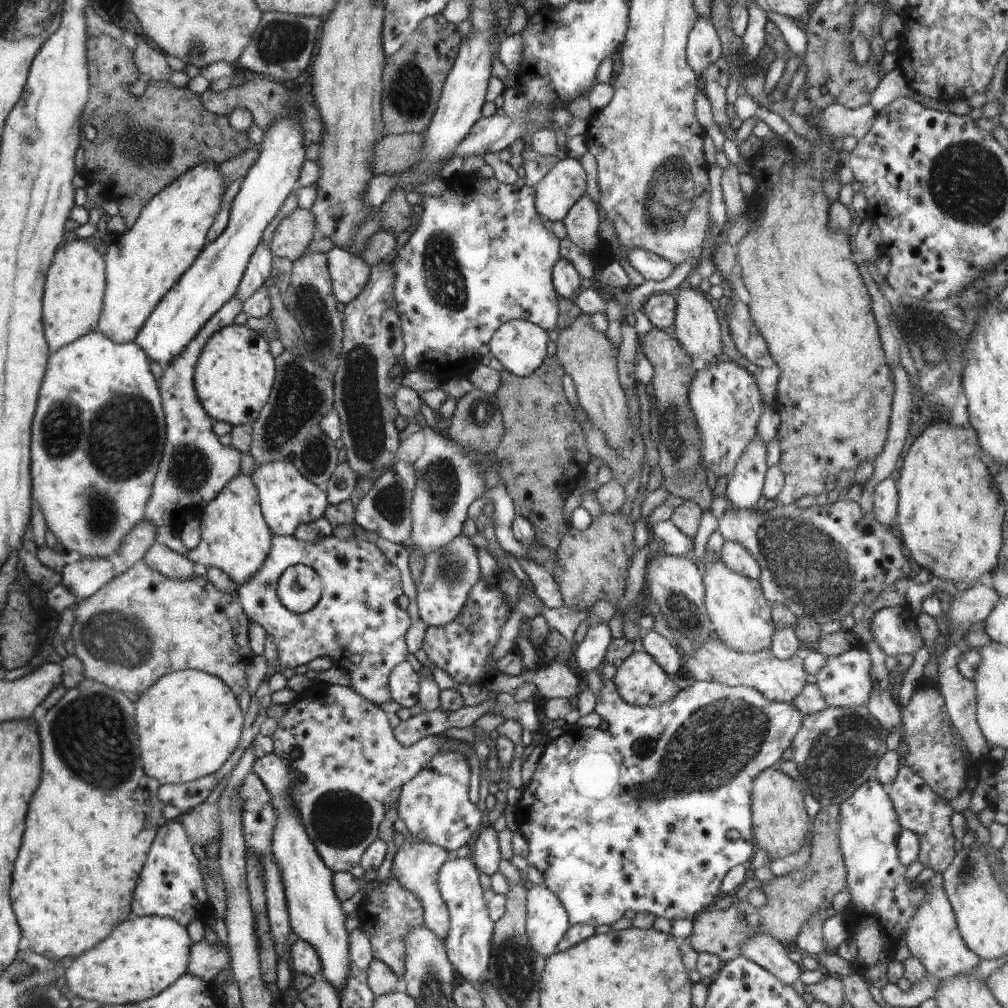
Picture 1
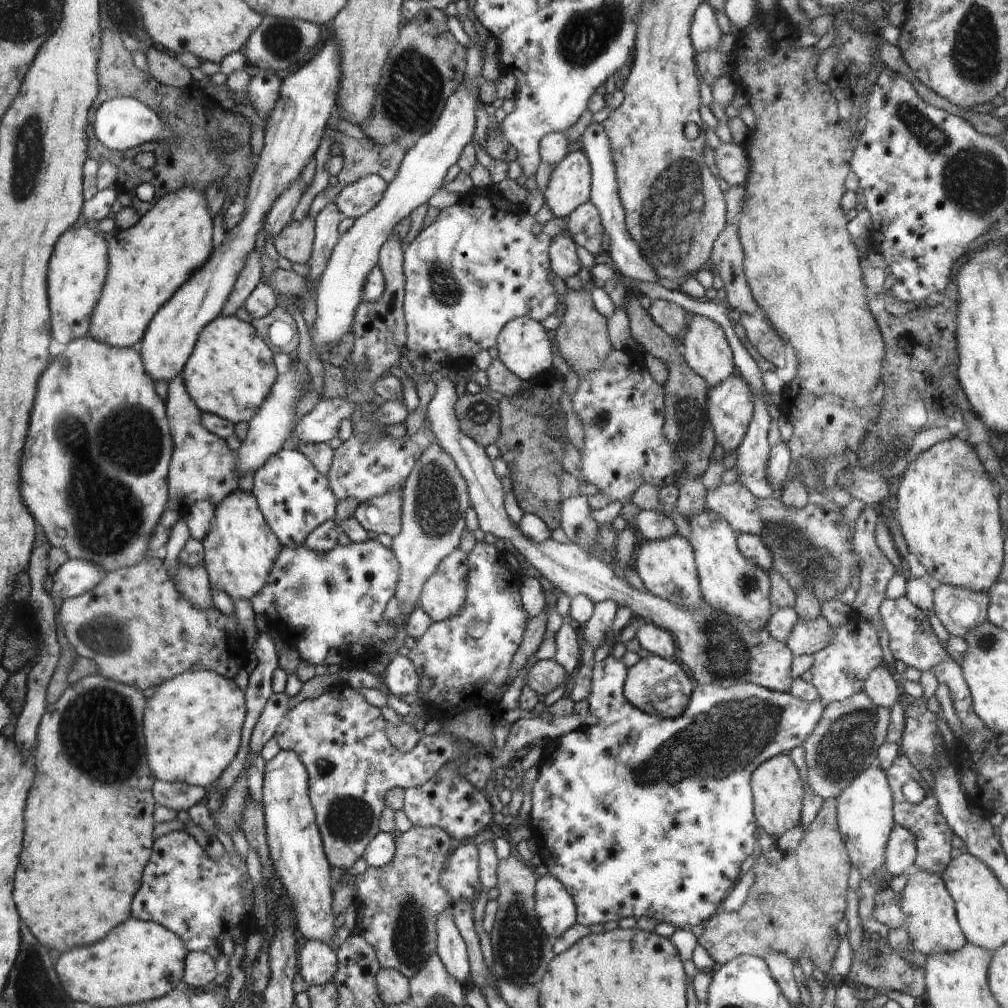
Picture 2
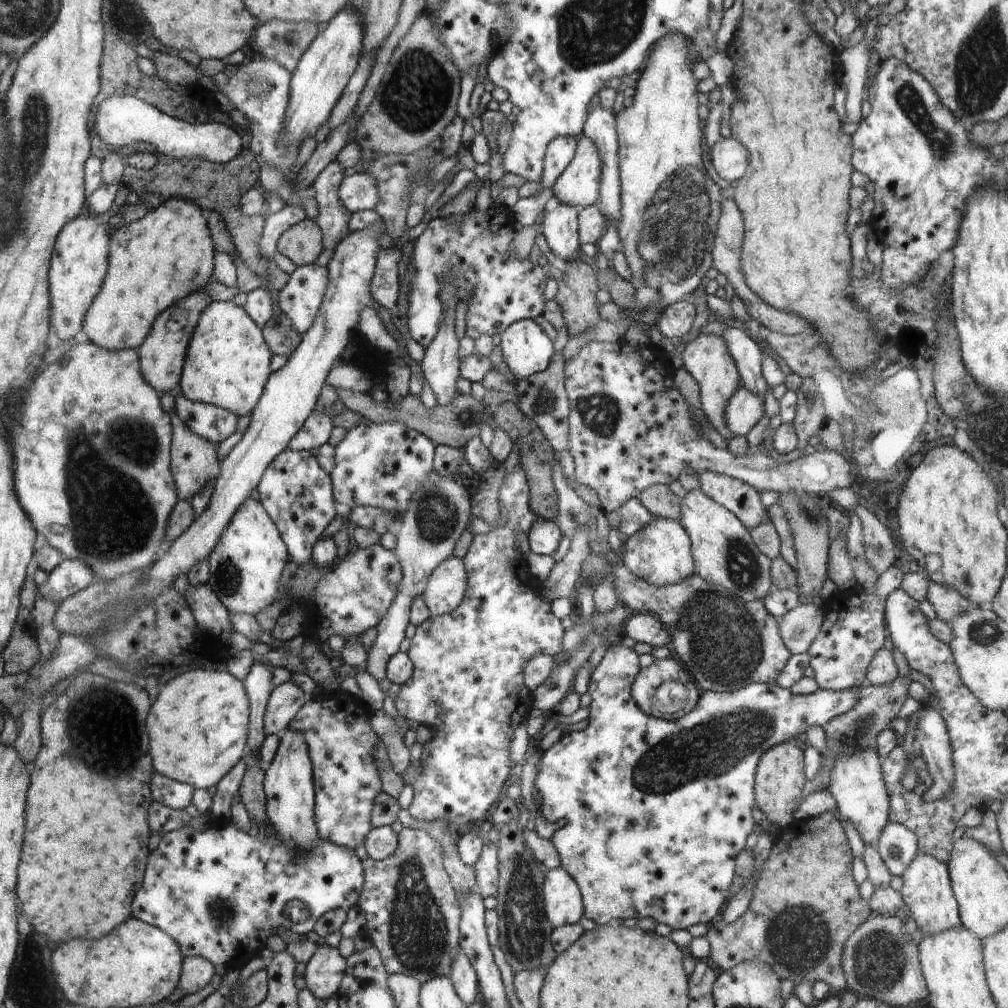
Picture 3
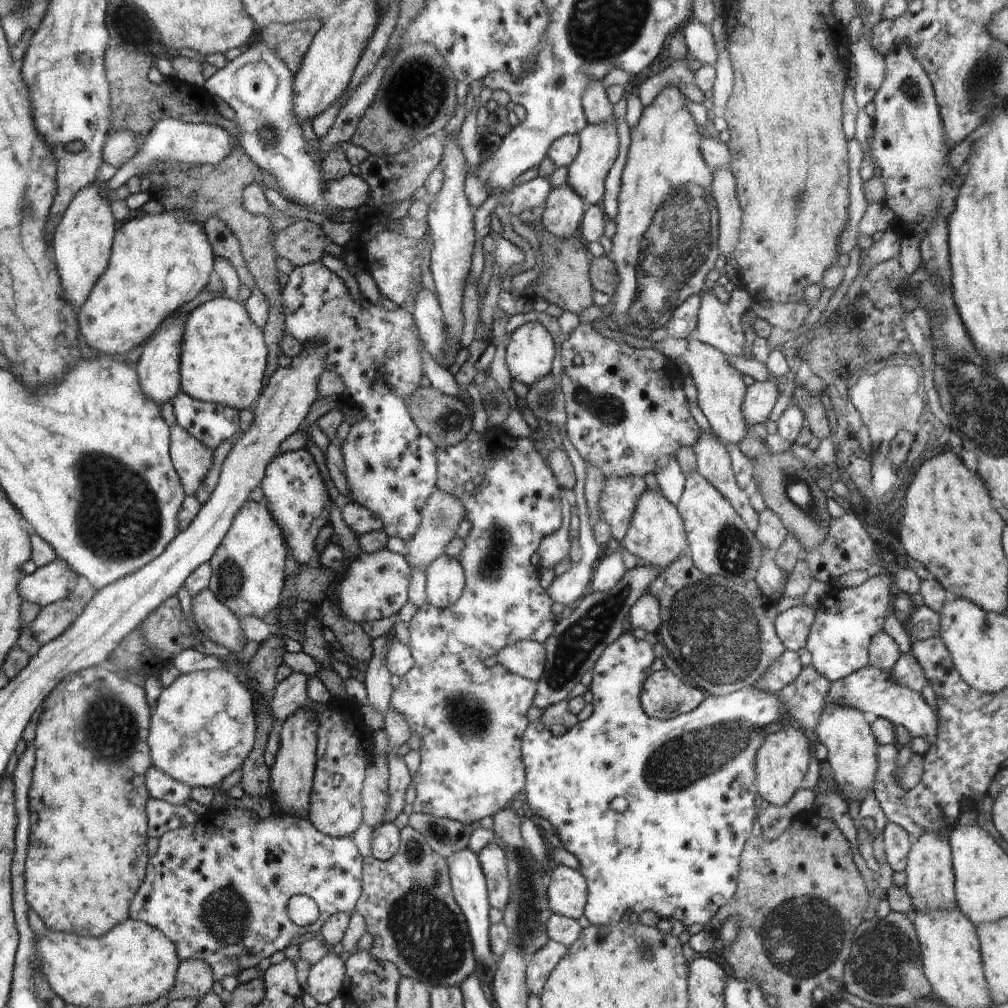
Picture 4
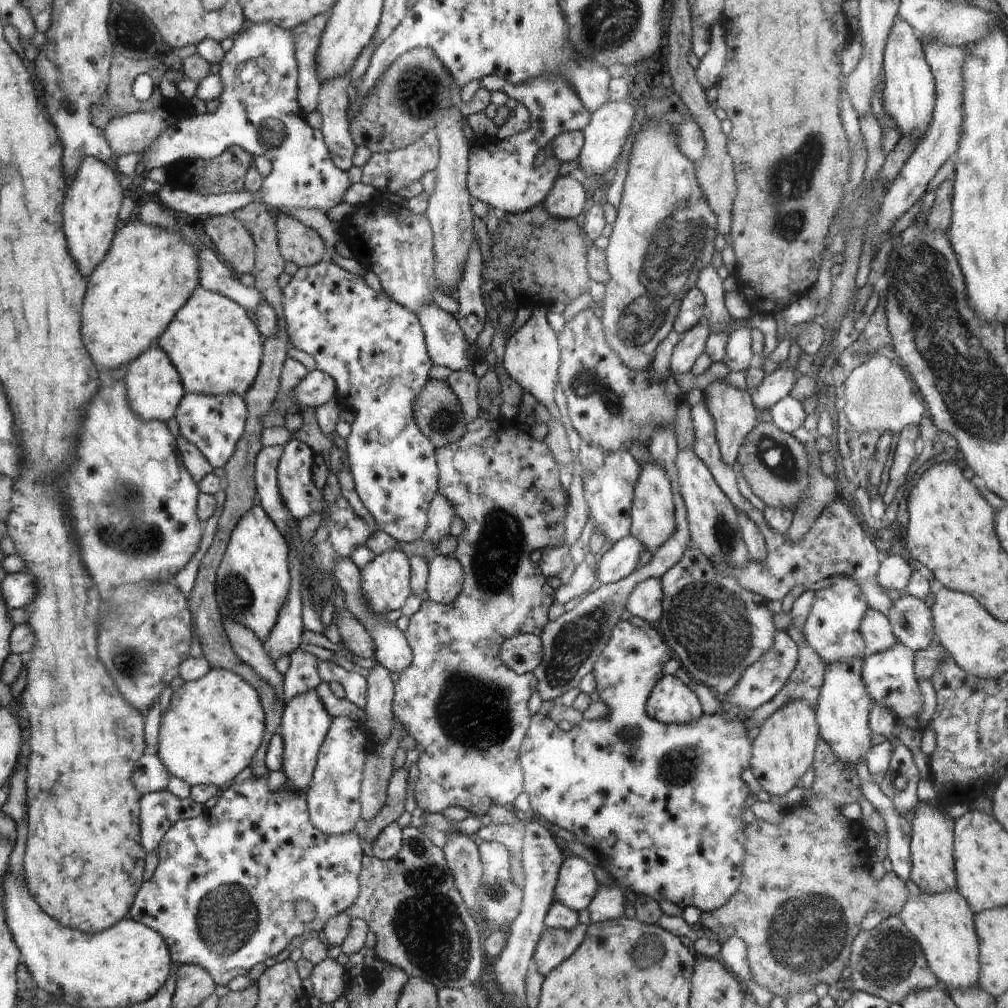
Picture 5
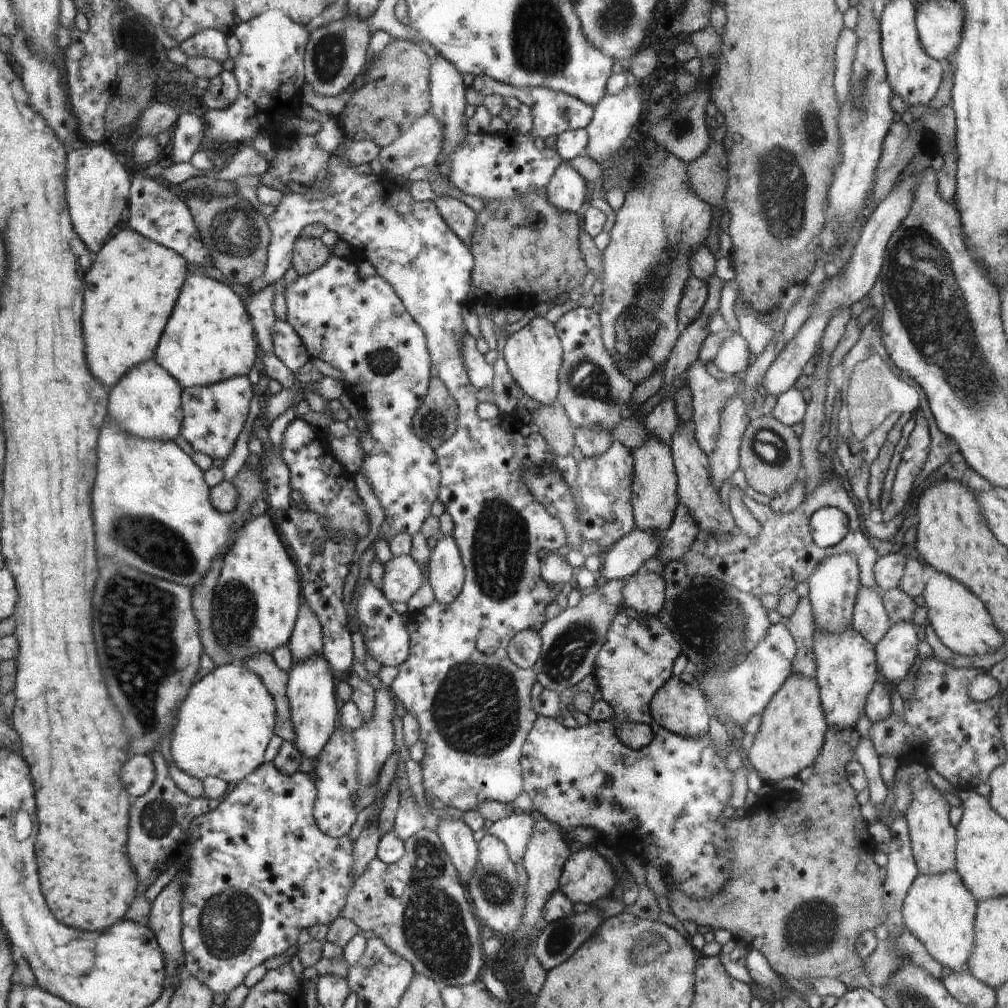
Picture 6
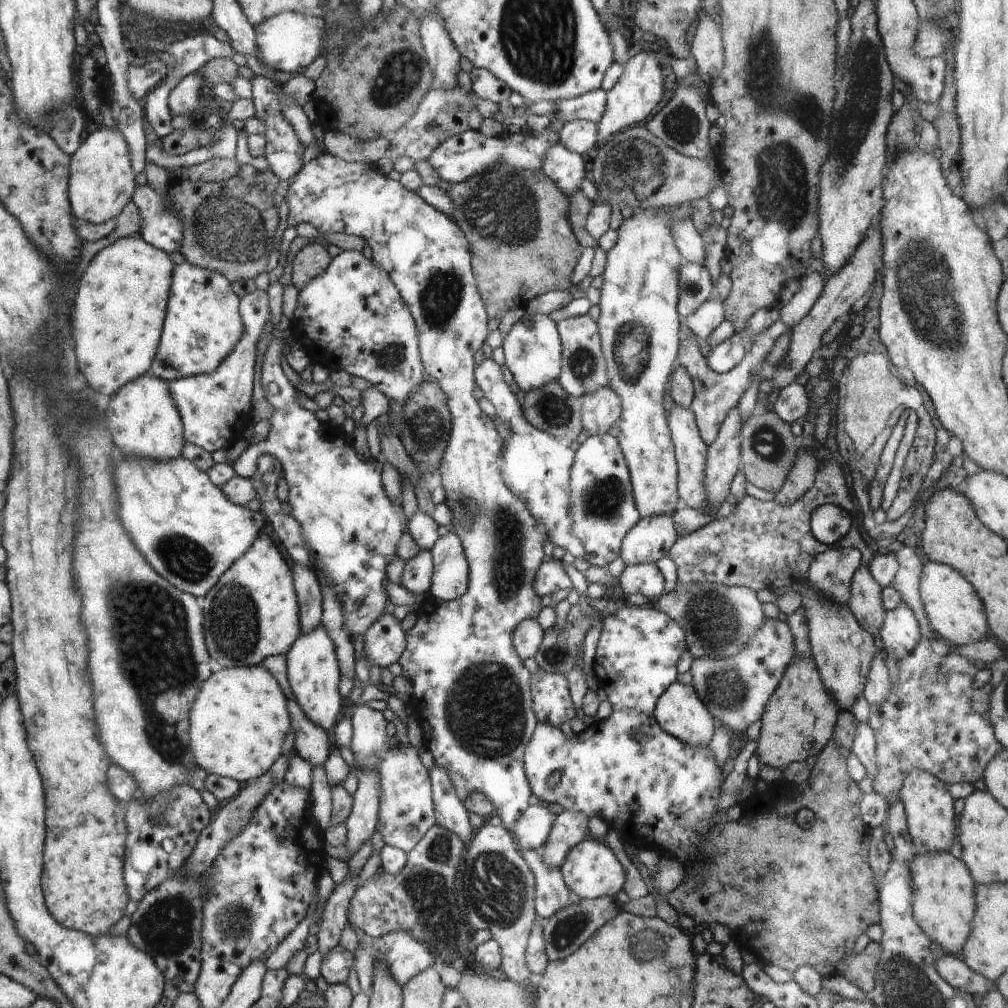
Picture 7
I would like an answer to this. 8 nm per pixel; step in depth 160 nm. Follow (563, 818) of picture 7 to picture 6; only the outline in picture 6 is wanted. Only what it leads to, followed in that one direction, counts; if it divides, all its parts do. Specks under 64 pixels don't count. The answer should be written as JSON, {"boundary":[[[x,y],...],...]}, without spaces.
{"boundary":[[[548,819],[536,821],[534,836],[531,838],[527,846],[526,856],[521,862],[528,875],[527,918],[525,922],[531,926],[542,917],[546,901],[552,896],[552,893],[558,890],[563,866],[571,853],[568,844],[564,842],[560,828],[558,823],[553,823]]]}

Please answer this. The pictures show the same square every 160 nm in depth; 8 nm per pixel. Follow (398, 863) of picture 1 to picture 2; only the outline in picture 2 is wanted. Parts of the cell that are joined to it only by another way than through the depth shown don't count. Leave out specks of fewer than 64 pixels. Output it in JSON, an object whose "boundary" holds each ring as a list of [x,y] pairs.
{"boundary":[[[448,907],[436,921],[436,946],[435,952],[441,958],[448,974],[459,983],[466,982],[470,972],[467,946],[462,935],[458,932],[454,917],[453,907]]]}

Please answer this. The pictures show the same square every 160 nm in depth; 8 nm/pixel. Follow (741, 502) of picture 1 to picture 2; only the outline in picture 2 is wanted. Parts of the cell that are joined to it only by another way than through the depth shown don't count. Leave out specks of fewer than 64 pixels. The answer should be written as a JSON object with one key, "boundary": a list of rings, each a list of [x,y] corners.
{"boundary":[[[754,390],[754,412],[740,446],[735,452],[737,481],[757,499],[771,497],[773,490],[767,481],[767,460],[771,451],[768,428],[771,423],[766,404]]]}

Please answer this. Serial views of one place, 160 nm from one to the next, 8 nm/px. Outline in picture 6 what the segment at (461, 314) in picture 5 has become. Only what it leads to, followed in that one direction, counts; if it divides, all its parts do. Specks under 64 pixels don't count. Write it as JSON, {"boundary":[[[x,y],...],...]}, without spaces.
{"boundary":[[[435,196],[432,202],[435,202],[439,214],[452,228],[452,232],[462,242],[466,242],[471,250],[470,240],[472,240],[472,234],[476,230],[476,213],[464,202],[454,197]]]}

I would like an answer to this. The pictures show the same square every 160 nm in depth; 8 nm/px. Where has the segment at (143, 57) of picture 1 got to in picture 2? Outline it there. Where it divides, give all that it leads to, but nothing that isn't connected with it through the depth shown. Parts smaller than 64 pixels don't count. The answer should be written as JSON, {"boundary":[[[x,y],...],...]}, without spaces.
{"boundary":[[[152,45],[145,52],[147,58],[148,72],[165,85],[184,88],[194,82],[188,69],[176,58],[169,56],[162,50]]]}

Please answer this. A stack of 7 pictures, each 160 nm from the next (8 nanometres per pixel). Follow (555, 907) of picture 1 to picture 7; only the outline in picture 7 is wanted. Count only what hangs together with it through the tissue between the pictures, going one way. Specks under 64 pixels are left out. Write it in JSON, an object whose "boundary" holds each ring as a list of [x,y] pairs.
{"boundary":[[[584,838],[566,855],[563,865],[559,868],[564,882],[569,890],[582,899],[597,899],[600,897],[613,897],[623,888],[625,872],[605,840]]]}

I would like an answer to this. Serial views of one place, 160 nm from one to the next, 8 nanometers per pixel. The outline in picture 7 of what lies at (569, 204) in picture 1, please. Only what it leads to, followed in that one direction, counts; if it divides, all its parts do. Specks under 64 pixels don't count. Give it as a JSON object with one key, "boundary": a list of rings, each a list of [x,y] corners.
{"boundary":[[[645,49],[632,51],[631,58],[623,66],[618,82],[607,92],[602,120],[597,123],[598,144],[605,143],[610,137],[628,127],[644,122],[661,100],[662,85],[661,68],[654,55]]]}

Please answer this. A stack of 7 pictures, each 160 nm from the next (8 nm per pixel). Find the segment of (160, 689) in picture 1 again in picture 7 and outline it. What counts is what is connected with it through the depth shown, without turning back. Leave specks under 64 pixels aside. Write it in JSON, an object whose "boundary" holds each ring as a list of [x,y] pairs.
{"boundary":[[[260,666],[218,668],[212,678],[208,678],[208,686],[204,686],[204,694],[200,694],[200,702],[196,702],[196,714],[192,714],[192,750],[196,750],[196,758],[200,758],[200,767],[208,774],[219,775],[236,780],[240,784],[248,784],[258,780],[271,770],[281,756],[281,749],[285,737],[292,732],[292,718],[288,709],[288,699],[284,689],[279,686],[278,680],[270,671]]]}

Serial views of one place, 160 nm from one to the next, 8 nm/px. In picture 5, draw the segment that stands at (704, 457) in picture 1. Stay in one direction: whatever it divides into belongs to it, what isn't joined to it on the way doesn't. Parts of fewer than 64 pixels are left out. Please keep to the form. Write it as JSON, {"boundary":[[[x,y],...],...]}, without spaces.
{"boundary":[[[780,367],[772,374],[765,373],[760,385],[750,391],[756,410],[770,410],[779,400],[790,394],[798,376],[796,367],[793,370],[782,370]]]}

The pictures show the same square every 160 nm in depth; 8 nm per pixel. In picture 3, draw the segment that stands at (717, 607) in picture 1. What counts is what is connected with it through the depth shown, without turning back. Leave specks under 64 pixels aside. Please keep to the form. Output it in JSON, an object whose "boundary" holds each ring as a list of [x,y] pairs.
{"boundary":[[[701,489],[688,491],[681,498],[680,523],[692,542],[691,551],[695,564],[695,572],[700,578],[718,585],[724,591],[736,595],[744,602],[762,601],[770,590],[772,590],[771,560],[758,550],[745,524],[742,524],[742,521],[738,520],[735,514],[720,506],[714,499],[708,498],[708,495],[705,495]]]}

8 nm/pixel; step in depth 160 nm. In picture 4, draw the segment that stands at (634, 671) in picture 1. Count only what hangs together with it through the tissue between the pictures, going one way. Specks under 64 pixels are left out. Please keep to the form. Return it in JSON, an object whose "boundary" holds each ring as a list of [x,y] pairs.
{"boundary":[[[670,669],[650,673],[639,691],[639,703],[652,718],[673,719],[694,710],[706,697],[702,688],[685,684]]]}

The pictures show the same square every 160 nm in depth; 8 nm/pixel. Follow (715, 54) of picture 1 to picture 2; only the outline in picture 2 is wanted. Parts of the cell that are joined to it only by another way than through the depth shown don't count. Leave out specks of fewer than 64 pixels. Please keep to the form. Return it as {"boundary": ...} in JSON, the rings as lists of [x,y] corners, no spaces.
{"boundary":[[[702,1],[695,10],[690,38],[696,54],[719,50],[718,46],[720,46],[723,33],[718,28],[718,21],[714,13],[715,10],[706,1]]]}

